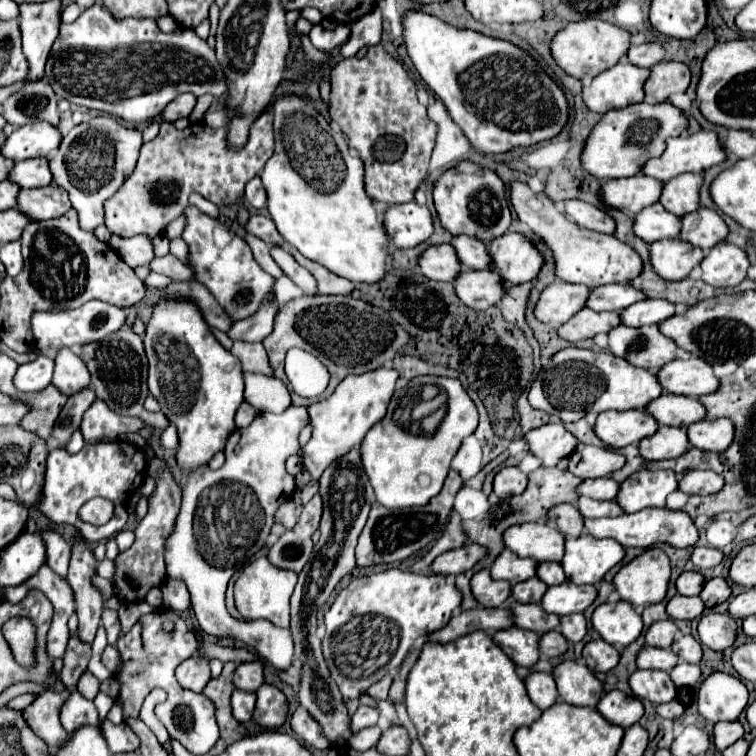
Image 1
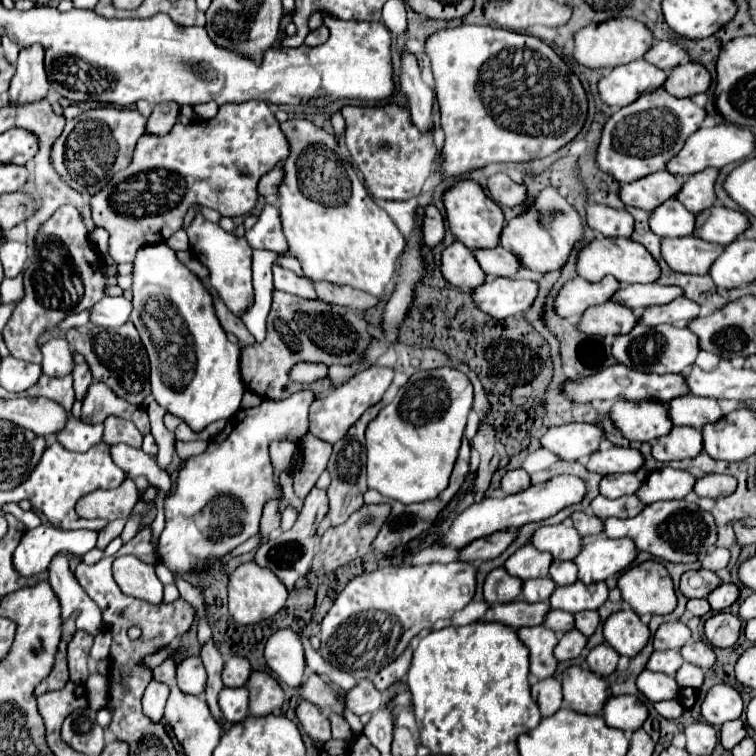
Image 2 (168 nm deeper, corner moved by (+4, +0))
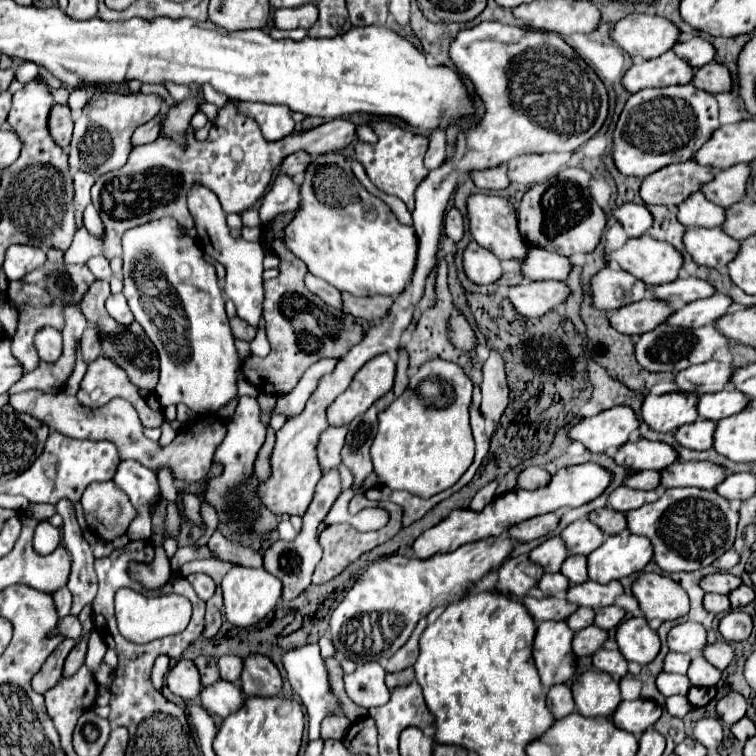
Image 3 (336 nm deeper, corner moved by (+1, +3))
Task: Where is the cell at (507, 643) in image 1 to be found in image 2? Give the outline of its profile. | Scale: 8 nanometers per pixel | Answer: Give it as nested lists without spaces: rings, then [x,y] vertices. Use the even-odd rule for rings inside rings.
[[[542,625],[520,627],[516,633],[530,651],[530,673],[538,679],[546,679],[554,675],[558,661],[552,655],[552,649],[558,643],[558,635]]]

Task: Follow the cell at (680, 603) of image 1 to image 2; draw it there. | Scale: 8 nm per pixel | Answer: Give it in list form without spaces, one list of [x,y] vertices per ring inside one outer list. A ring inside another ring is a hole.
[[[688,599],[686,611],[690,611],[696,617],[702,617],[702,615],[706,615],[710,611],[710,607],[708,607],[706,599]]]

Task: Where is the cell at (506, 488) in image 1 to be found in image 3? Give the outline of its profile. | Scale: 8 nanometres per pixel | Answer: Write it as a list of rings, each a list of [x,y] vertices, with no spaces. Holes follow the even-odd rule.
[[[539,466],[525,468],[525,470],[519,474],[519,486],[525,488],[525,490],[541,488],[541,486],[549,484],[549,480],[551,480],[551,474],[549,474],[545,468],[539,468]]]

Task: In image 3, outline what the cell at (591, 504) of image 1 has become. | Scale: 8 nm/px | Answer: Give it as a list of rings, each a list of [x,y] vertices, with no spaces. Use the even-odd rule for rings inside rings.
[[[621,486],[621,488],[617,488],[617,490],[609,496],[609,506],[615,508],[615,510],[619,510],[619,512],[629,512],[629,510],[641,508],[643,504],[655,502],[657,498],[659,498],[659,492],[657,492],[657,490],[645,492],[645,490],[635,490],[635,488]]]

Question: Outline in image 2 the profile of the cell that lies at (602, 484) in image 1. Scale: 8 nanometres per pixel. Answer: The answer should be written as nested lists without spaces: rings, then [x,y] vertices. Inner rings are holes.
[[[624,473],[624,475],[606,475],[600,481],[600,495],[616,499],[622,495],[634,495],[642,483],[642,475]]]

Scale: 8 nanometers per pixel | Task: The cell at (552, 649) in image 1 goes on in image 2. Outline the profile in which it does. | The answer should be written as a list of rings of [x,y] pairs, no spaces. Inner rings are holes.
[[[572,629],[572,631],[564,633],[564,635],[560,637],[560,641],[556,643],[556,647],[554,647],[554,657],[556,657],[558,661],[574,659],[574,657],[580,655],[580,651],[584,649],[584,645],[586,645],[586,637],[580,635],[580,631]]]

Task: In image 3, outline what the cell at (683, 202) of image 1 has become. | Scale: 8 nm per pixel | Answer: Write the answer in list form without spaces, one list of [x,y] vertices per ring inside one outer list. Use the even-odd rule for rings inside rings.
[[[735,164],[727,170],[717,172],[715,178],[707,186],[703,186],[701,190],[707,192],[707,198],[715,200],[715,204],[729,208],[731,204],[745,198],[749,176],[751,176],[749,164]]]

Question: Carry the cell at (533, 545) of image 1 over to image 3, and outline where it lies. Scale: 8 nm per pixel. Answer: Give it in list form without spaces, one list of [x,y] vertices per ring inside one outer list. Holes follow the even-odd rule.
[[[577,520],[573,524],[569,524],[561,538],[565,540],[567,544],[567,550],[571,554],[585,554],[589,556],[593,550],[597,550],[603,540],[605,540],[605,534],[601,528],[595,528],[593,522],[589,520]]]

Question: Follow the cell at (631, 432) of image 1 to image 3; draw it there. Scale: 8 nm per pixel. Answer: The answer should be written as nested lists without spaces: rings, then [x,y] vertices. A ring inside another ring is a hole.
[[[671,392],[671,394],[647,394],[643,402],[643,422],[659,432],[675,432],[683,424],[697,420],[695,392]]]

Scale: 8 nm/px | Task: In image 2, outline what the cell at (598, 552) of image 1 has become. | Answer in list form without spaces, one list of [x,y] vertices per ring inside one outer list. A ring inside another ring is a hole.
[[[600,537],[594,543],[584,543],[574,563],[578,567],[578,581],[598,583],[628,569],[636,559],[636,547],[630,539]]]

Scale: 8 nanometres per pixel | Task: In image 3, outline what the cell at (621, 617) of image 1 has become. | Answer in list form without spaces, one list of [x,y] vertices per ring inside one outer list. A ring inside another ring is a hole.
[[[629,618],[617,628],[617,644],[619,652],[629,662],[637,662],[641,666],[655,660],[659,654],[659,636],[653,632],[645,618]]]

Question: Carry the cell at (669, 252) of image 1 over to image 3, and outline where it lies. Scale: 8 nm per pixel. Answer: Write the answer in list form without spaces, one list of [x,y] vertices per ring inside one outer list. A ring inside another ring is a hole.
[[[691,226],[685,232],[685,248],[693,256],[697,264],[711,266],[717,270],[725,270],[727,264],[737,256],[741,242],[727,236],[721,226],[703,228]]]

